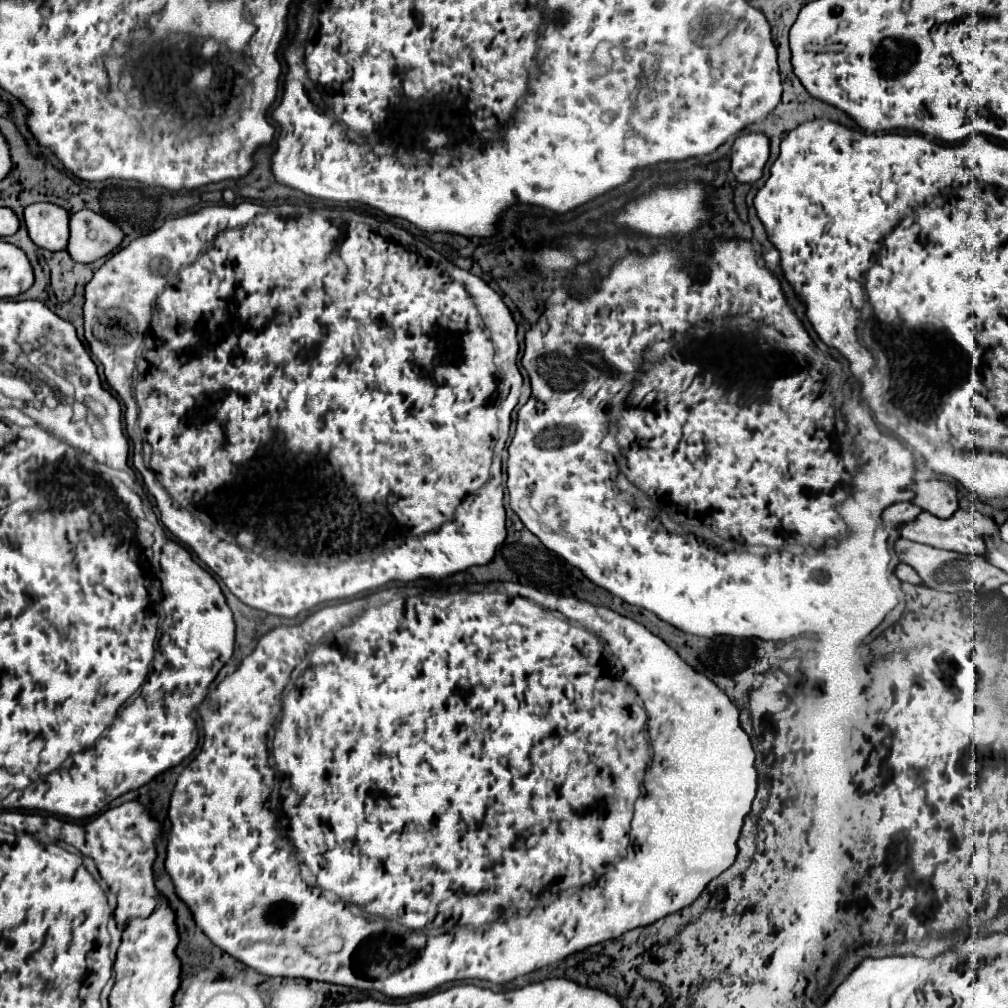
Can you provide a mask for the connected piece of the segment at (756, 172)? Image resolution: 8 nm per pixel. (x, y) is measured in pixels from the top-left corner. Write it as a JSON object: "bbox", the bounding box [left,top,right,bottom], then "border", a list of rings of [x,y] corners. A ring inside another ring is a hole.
{"bbox":[732,132,770,182],"border":[[[748,132],[732,144],[732,174],[738,182],[756,182],[770,158],[770,140],[764,132]]]}

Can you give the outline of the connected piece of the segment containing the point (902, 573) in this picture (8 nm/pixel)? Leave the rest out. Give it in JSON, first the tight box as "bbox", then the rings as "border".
{"bbox":[894,564,920,584],"border":[[[898,564],[896,566],[896,572],[894,572],[902,582],[910,582],[910,584],[920,584],[920,576],[916,576],[916,572],[906,566],[906,564]]]}

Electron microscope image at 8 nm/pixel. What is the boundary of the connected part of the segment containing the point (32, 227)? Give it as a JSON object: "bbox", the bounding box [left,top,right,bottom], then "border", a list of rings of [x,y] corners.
{"bbox":[24,204,68,250],"border":[[[30,204],[24,208],[24,222],[26,222],[26,230],[30,240],[46,250],[64,250],[68,244],[68,212],[56,204]]]}

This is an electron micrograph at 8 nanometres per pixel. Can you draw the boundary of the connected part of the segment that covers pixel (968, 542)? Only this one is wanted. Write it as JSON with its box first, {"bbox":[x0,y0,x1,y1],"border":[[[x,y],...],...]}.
{"bbox":[898,510,996,554],"border":[[[956,510],[950,518],[942,520],[932,516],[930,512],[920,512],[920,516],[916,516],[912,522],[904,522],[898,526],[900,538],[906,540],[914,540],[918,544],[928,544],[934,548],[942,548],[942,550],[954,550],[960,554],[984,554],[984,542],[982,536],[984,534],[994,534],[996,532],[996,524],[992,518],[982,516],[978,512],[972,510]]]}

